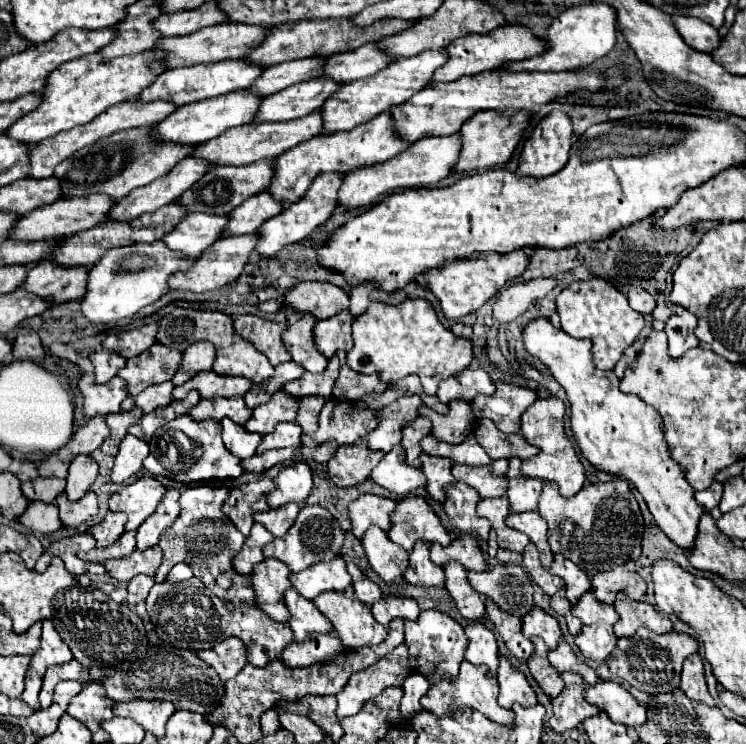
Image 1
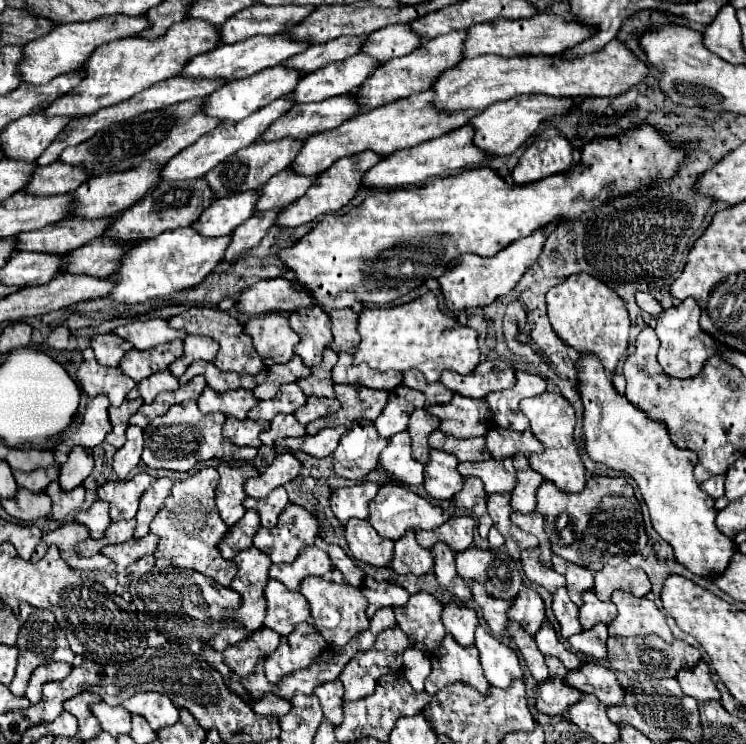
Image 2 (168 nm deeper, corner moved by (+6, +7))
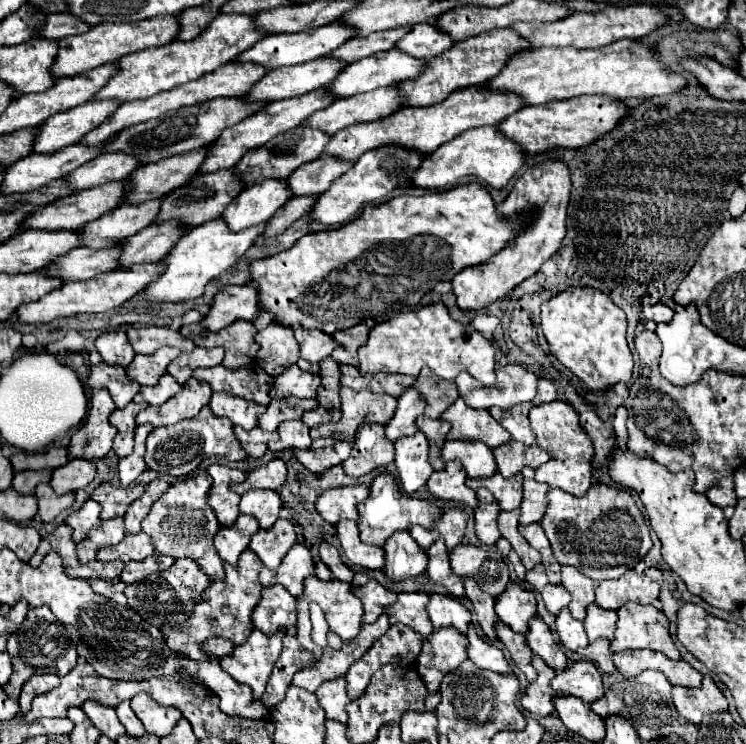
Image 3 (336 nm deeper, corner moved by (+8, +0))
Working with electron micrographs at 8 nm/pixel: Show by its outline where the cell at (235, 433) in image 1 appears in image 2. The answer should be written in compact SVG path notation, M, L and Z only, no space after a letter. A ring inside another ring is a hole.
M227 416L227 422L223 426L223 434L225 434L225 438L229 438L237 446L259 448L261 446L259 434L265 432L265 428L269 428L269 422L251 420L251 418L241 422L241 420L233 418L233 416Z

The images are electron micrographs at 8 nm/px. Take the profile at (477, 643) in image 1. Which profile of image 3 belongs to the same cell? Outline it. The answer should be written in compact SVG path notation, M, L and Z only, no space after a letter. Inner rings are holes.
M431 595L431 601L427 605L429 619L433 623L433 629L439 631L443 627L455 627L459 633L467 633L467 627L471 623L469 609L459 603L457 599L449 595Z

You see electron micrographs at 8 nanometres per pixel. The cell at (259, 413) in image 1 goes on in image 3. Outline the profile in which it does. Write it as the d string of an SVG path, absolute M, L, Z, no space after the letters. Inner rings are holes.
M273 399L265 413L259 415L259 427L263 431L275 431L279 423L289 419L301 419L301 415L309 409L319 407L317 399Z

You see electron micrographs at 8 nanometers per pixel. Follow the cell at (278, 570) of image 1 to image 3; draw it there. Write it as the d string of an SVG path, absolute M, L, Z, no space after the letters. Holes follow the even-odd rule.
M249 549L239 557L237 565L225 565L225 581L211 583L207 587L207 595L203 595L203 599L199 599L195 613L191 613L189 623L181 629L171 629L169 625L161 629L169 647L177 653L187 655L193 661L209 661L211 655L207 655L207 651L203 651L203 645L207 639L223 637L235 645L245 643L247 637L251 635L251 631L255 629L253 621L251 621L251 613L261 599L261 589L263 589L259 583L261 567L263 567L261 559Z

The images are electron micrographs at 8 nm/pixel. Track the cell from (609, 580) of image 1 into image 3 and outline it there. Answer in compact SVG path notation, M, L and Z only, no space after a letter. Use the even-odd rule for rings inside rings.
M629 569L619 579L601 581L595 589L595 603L603 609L619 609L627 601L635 601L641 605L655 603L659 597L659 585L651 581L647 575L639 575Z

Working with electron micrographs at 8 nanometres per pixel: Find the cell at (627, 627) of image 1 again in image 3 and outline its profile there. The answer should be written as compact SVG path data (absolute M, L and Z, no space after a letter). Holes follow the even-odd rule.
M625 603L617 613L619 621L611 651L653 649L665 653L669 659L681 659L669 635L669 623L659 607Z

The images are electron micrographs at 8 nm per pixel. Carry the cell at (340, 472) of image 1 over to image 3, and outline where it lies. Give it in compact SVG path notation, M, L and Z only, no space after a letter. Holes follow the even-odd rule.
M371 423L371 425L363 425L359 429L351 455L349 455L349 459L345 459L341 463L341 467L343 467L345 475L357 479L357 477L371 473L377 467L389 465L393 457L395 457L393 441L385 439L383 425Z

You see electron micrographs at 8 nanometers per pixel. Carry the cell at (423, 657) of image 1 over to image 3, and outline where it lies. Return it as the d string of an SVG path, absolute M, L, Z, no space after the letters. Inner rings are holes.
M399 593L399 599L385 609L391 623L403 623L419 633L423 639L429 639L433 633L429 615L427 615L429 595L425 593Z

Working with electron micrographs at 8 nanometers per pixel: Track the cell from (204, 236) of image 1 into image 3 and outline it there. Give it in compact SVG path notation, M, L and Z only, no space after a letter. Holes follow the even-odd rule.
M269 179L267 183L259 183L259 187L247 187L247 191L241 191L225 207L221 217L231 231L243 231L267 221L289 197L291 193L287 191L285 181Z

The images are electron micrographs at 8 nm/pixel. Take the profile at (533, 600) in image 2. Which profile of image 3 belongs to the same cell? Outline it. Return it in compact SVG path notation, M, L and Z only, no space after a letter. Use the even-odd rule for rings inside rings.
M511 585L507 589L507 593L497 597L495 611L505 625L509 625L513 631L525 635L529 629L529 621L533 617L537 617L535 593L519 587L519 585Z

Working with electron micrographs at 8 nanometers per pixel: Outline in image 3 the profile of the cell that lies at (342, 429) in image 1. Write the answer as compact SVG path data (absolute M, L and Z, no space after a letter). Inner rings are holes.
M341 389L341 411L343 417L339 423L323 423L311 429L311 439L333 437L341 441L353 441L357 429L363 423L381 423L385 425L395 413L395 397L375 395L371 391L351 391Z

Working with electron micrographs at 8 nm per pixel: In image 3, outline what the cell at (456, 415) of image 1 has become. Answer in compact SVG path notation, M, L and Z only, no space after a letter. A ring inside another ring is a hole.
M457 399L453 405L449 405L443 411L441 419L447 419L451 423L447 439L481 441L491 449L511 441L511 435L507 435L507 431L495 423L489 411L475 411L473 407L467 407L463 399Z

